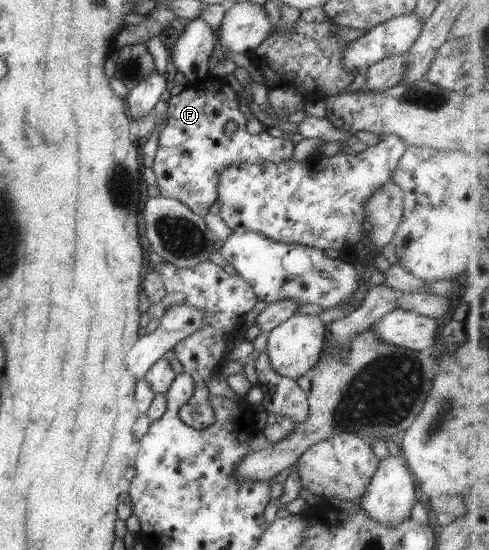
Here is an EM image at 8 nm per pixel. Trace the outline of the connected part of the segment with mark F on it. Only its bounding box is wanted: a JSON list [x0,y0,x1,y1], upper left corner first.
[151,76,293,218]

